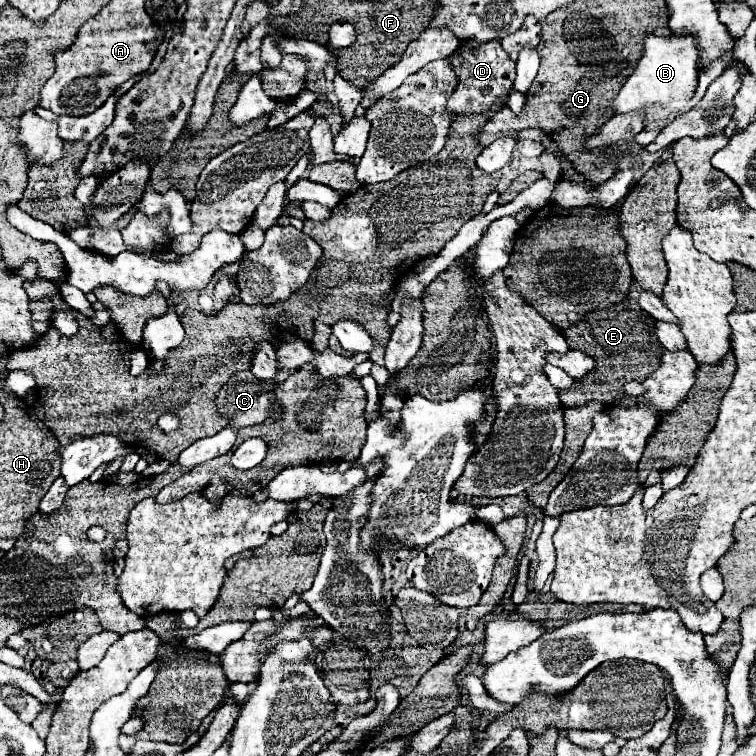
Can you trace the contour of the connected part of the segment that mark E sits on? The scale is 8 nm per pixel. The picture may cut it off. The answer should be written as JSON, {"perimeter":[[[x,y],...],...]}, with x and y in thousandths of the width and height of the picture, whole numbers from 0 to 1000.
{"perimeter":[[[828,394],[810,407],[780,413],[767,429],[757,429],[757,434],[746,439],[746,447],[754,460],[772,466],[788,479],[786,489],[780,489],[767,503],[767,508],[738,516],[738,526],[746,540],[772,537],[786,529],[802,537],[812,534],[825,524],[825,508],[852,505],[873,484],[870,479],[878,466],[878,458],[868,450],[865,442],[865,421],[857,418],[857,413],[852,413],[839,394]]]}

